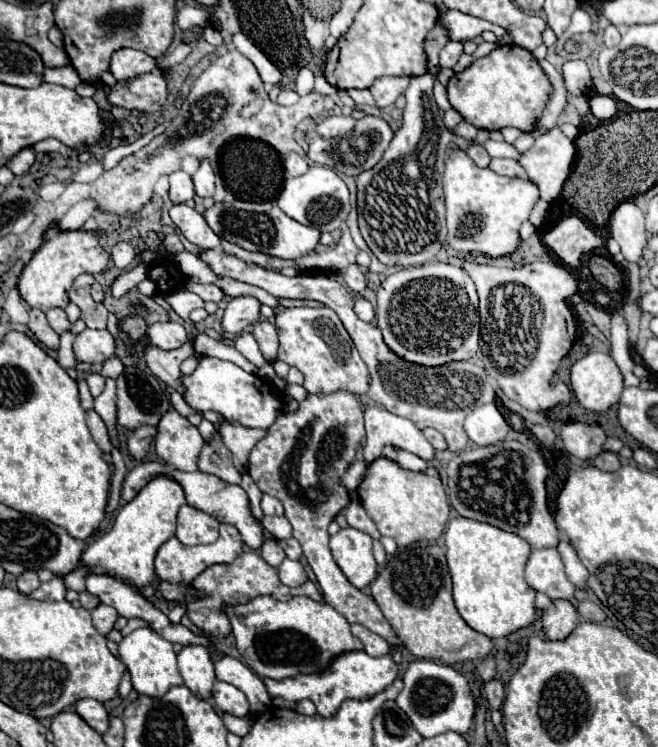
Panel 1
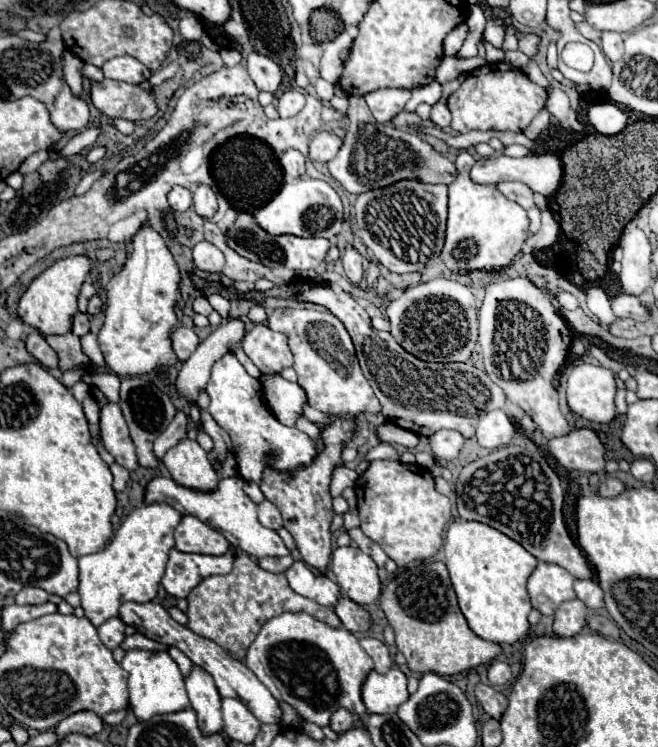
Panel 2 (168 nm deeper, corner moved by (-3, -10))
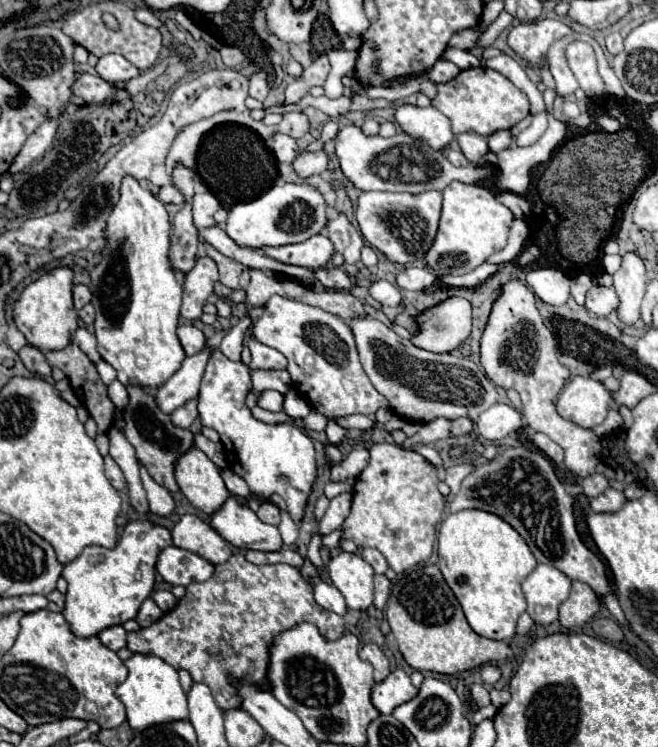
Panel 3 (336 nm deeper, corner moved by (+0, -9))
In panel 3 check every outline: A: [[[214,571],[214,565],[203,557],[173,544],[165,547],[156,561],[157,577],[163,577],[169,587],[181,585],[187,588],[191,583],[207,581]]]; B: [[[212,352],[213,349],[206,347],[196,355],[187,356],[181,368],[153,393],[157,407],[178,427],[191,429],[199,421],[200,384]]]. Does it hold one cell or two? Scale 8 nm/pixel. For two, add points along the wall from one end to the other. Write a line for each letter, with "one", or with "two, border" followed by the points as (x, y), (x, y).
A: one
B: two, border (197, 397), (195, 396), (187, 400), (170, 416)

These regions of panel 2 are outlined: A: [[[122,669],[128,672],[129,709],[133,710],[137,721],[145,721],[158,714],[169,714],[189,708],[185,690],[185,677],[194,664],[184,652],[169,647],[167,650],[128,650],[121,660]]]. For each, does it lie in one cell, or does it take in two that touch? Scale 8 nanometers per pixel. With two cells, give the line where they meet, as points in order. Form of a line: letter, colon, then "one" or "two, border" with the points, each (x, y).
A: two, border (167, 650), (167, 653), (184, 677)

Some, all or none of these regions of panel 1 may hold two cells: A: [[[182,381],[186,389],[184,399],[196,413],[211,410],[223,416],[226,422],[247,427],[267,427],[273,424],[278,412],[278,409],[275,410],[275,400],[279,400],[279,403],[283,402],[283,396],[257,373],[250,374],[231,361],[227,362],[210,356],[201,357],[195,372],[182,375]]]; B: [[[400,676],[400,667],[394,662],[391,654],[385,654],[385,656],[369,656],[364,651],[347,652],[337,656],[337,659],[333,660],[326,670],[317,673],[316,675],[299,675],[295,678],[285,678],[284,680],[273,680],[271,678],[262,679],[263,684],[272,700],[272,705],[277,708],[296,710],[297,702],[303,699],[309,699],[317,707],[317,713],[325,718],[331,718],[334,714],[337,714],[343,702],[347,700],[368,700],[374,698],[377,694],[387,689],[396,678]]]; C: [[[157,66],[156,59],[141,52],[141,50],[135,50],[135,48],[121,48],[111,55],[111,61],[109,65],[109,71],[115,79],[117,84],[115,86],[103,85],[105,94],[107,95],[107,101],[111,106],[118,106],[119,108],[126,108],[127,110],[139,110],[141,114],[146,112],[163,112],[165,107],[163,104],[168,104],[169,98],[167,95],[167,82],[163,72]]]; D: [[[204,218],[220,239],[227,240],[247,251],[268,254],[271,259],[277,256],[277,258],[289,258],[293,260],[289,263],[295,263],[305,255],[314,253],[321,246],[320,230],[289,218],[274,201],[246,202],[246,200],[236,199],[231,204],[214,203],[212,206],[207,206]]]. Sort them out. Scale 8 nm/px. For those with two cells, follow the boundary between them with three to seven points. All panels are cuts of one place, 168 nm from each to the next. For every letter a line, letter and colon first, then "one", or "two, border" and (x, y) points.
A: one
B: one
C: two, border (154, 68), (130, 79), (120, 79), (118, 81)
D: one

